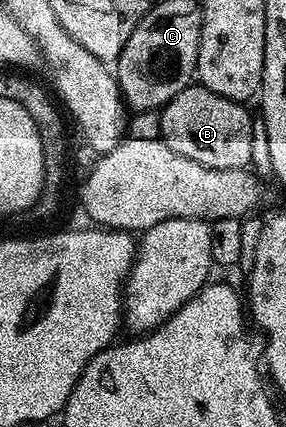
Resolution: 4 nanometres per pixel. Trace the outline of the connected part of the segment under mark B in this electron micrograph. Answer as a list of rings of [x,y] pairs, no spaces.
[[[201,85],[180,89],[172,101],[161,108],[160,138],[180,157],[192,157],[212,169],[246,169],[254,155],[254,123],[236,99],[225,99]]]

